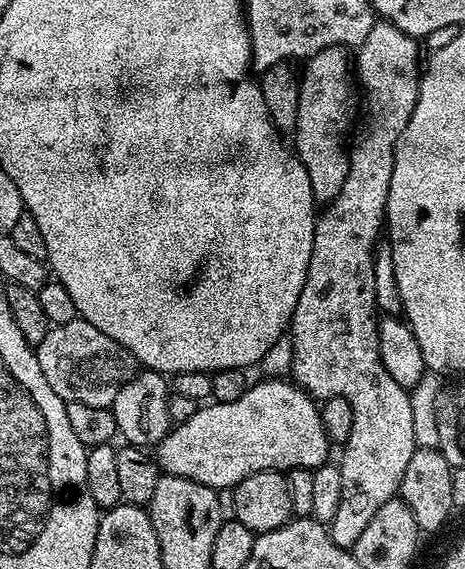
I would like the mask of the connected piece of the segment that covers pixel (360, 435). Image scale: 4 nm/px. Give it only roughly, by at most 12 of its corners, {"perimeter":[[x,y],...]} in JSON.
{"perimeter":[[374,20],[355,49],[365,122],[320,210],[291,322],[292,380],[351,403],[350,551],[418,449],[380,359],[373,253],[418,38]]}

